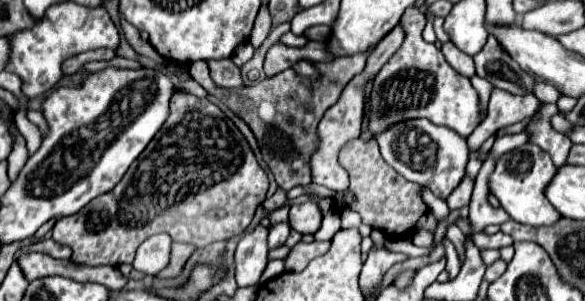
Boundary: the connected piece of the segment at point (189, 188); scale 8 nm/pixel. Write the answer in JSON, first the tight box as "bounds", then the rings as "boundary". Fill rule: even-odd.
{"bounds":[53,92,267,266],"boundary":[[[177,92],[171,100],[171,114],[163,124],[163,130],[155,134],[151,146],[143,150],[143,154],[135,160],[135,166],[131,166],[131,170],[127,170],[121,178],[119,186],[101,194],[95,202],[89,202],[79,214],[59,218],[53,226],[53,240],[69,246],[73,250],[71,260],[83,266],[119,266],[123,262],[133,262],[139,244],[159,232],[171,234],[175,242],[187,242],[203,248],[243,234],[255,210],[265,200],[267,188],[267,172],[259,166],[249,142],[233,120],[229,120],[221,108],[211,104],[207,98]]]}

